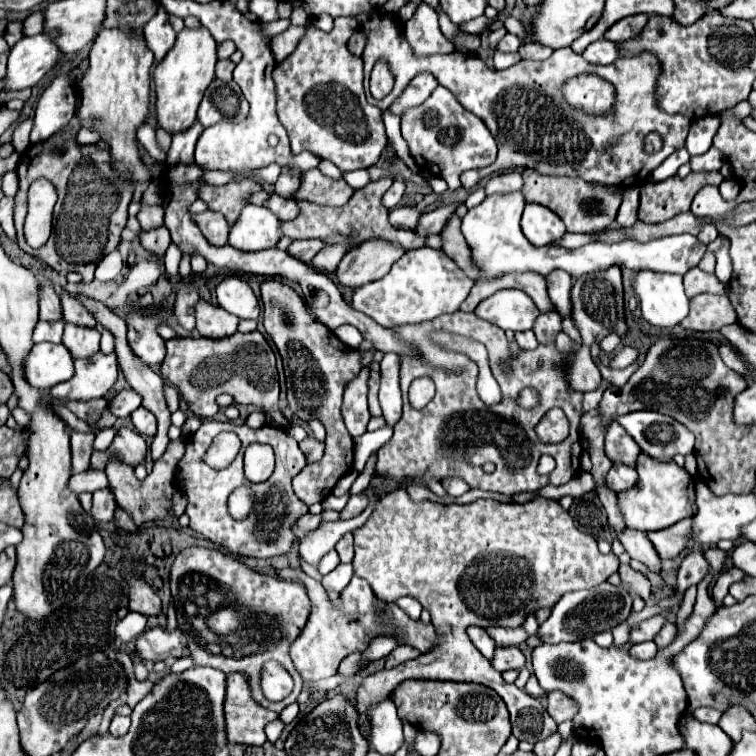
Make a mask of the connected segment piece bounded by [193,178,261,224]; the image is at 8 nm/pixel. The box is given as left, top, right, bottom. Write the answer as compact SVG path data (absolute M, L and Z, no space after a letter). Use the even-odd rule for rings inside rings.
M251 178L231 180L225 186L195 184L193 188L197 190L197 196L207 204L207 208L213 212L221 212L229 224L233 224L237 220L237 214L247 204L245 198L249 194L261 190L261 186Z

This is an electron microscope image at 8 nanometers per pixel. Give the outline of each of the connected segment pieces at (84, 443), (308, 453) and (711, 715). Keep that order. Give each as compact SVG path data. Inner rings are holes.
M71 430L71 462L73 462L73 474L83 472L89 468L89 458L93 452L93 440L95 432L75 432Z
M305 438L303 442L299 442L299 448L305 454L305 458L307 458L309 464L321 460L321 456L323 456L323 442L319 442L315 438Z
M699 708L699 710L695 710L695 716L697 716L697 720L701 720L701 722L717 724L717 722L721 720L723 712L721 712L721 710L715 710L715 708Z

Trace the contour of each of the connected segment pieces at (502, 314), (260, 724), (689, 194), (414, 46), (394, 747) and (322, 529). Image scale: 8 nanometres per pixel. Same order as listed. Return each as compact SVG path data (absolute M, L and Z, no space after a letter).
M521 290L495 292L475 308L477 318L511 332L531 330L539 314L541 312L533 304L533 300Z
M241 674L227 676L227 694L223 702L227 742L261 746L265 738L265 724L275 720L277 714L257 706L249 694L249 684Z
M689 172L685 178L669 176L661 182L641 184L639 220L645 224L665 222L681 212L687 212L693 196L705 186L719 186L723 176L719 172Z
M421 2L413 18L405 22L405 38L415 56L447 54L455 50L453 44L439 30L437 12L425 2Z
M385 698L369 712L371 716L371 732L369 744L379 754L395 754L403 746L403 726L397 708L391 698Z
M369 506L363 514L359 514L359 516L353 518L353 520L321 522L319 528L307 532L305 538L299 538L299 554L301 554L301 558L303 558L305 562L317 566L319 560L323 558L323 554L327 554L329 550L333 550L333 546L337 544L337 540L339 540L343 534L347 534L347 532L359 528L359 526L369 518L371 512L373 512L373 510L371 510L371 506Z

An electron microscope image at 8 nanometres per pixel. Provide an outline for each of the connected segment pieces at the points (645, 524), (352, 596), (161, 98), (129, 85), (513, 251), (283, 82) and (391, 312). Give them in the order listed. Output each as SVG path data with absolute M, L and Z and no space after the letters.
M639 454L635 468L639 474L637 484L633 488L617 494L617 506L623 514L627 528L641 530L641 532L661 530L683 518L691 518L697 512L695 480L685 468L677 466L673 460L659 462L647 454Z
M301 574L299 580L305 584L307 594L313 602L309 620L303 628L303 632L297 636L297 640L291 644L291 660L297 666L299 674L305 682L315 682L321 678L329 678L337 672L343 658L347 658L353 652L363 652L369 646L371 638L377 636L393 636L399 638L401 644L417 648L421 654L429 652L437 644L437 632L433 624L425 624L421 620L409 618L395 602L383 602L375 596L369 582L365 582L359 576L353 576L347 588L341 592L341 604L335 606L323 586L309 576Z
M183 28L177 34L175 46L167 52L167 56L155 66L153 82L155 82L155 122L159 128L167 130L169 134L177 134L187 130L195 122L197 106L203 98L203 92L215 78L215 64L217 64L217 42L205 30L189 30Z
M119 28L101 30L93 42L91 52L89 52L89 70L79 84L81 94L77 100L77 120L85 120L89 116L101 118L99 124L95 126L95 130L99 130L103 134L103 140L109 144L115 170L119 170L121 174L125 170L129 170L135 182L151 180L147 166L139 158L137 136L135 136L135 130L143 124L143 120L147 118L147 112L149 112L149 82L151 82L149 70L151 70L151 64L153 64L153 52L147 48L147 40L143 36L137 36L133 32L123 32Z
M521 192L517 194L493 194L487 196L479 206L471 208L461 224L461 232L465 242L471 250L471 260L479 268L479 278L497 278L509 272L537 272L541 276L551 274L553 270L565 270L573 278L583 274L591 274L597 270L607 270L609 266L625 266L631 270L657 270L657 272L671 272L671 274L685 274L687 270L695 268L703 254L705 246L691 234L677 234L665 236L651 242L637 242L637 240L623 240L615 244L593 242L575 250L559 248L559 246L543 246L535 248L519 230L519 216L523 212L525 198Z
M353 16L335 18L335 26L331 32L321 32L319 28L309 26L307 36L301 38L295 52L287 56L283 62L279 62L273 70L275 94L277 94L277 116L289 134L291 152L299 154L303 150L309 150L319 158L331 160L341 172L369 168L377 164L387 142L381 110L371 106L365 100L363 62L359 56L353 56L347 50L347 40L357 30L359 30L359 22Z
M415 248L407 250L391 268L387 276L381 280L369 282L353 292L353 308L357 312L367 314L377 324L385 328L419 324L425 320L433 320L441 314L459 310L461 302L467 298L471 286L475 282L453 262L443 250L433 248Z

